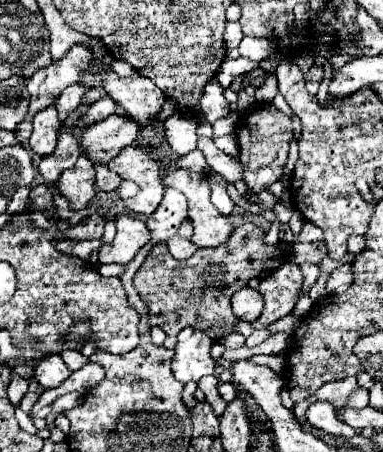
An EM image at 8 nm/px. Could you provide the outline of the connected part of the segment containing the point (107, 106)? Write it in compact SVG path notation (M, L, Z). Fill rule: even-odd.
M105 94L103 98L99 98L97 102L91 104L89 108L89 114L81 120L77 120L77 126L89 126L89 124L95 124L97 120L103 120L107 116L113 114L117 108L117 102L113 102L113 98L109 98L109 94Z

